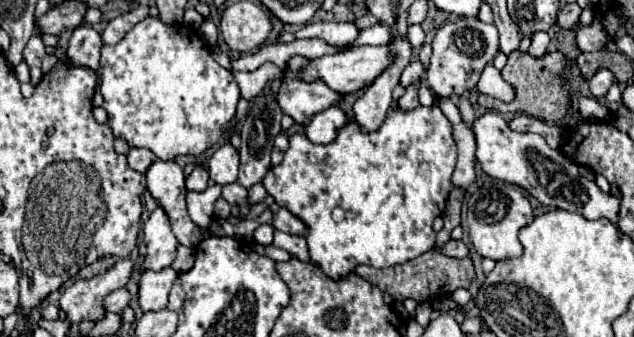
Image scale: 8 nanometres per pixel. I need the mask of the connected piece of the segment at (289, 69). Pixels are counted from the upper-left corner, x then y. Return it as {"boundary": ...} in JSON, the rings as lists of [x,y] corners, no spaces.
{"boundary":[[[299,55],[289,59],[281,79],[281,89],[277,93],[277,103],[281,111],[293,117],[293,121],[303,127],[307,127],[317,113],[345,99],[345,95],[327,89],[323,81],[303,81],[299,73],[307,69],[307,61],[309,61],[307,57]]]}

